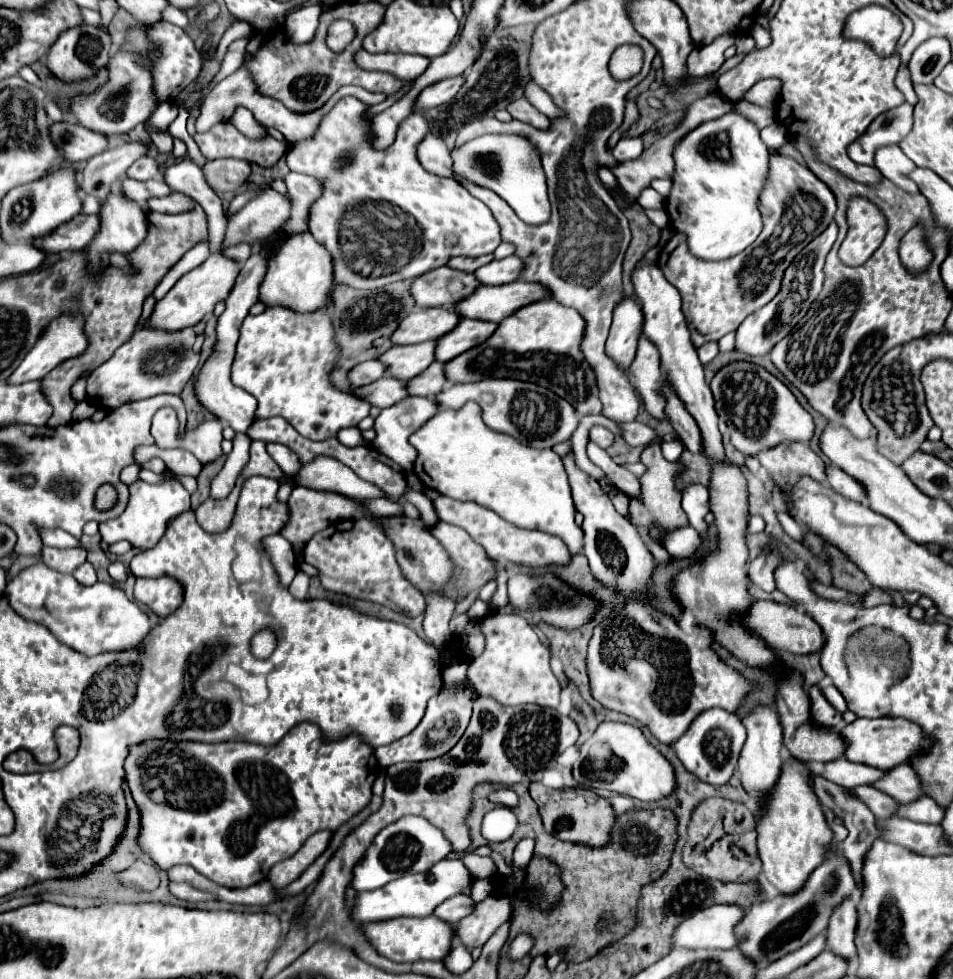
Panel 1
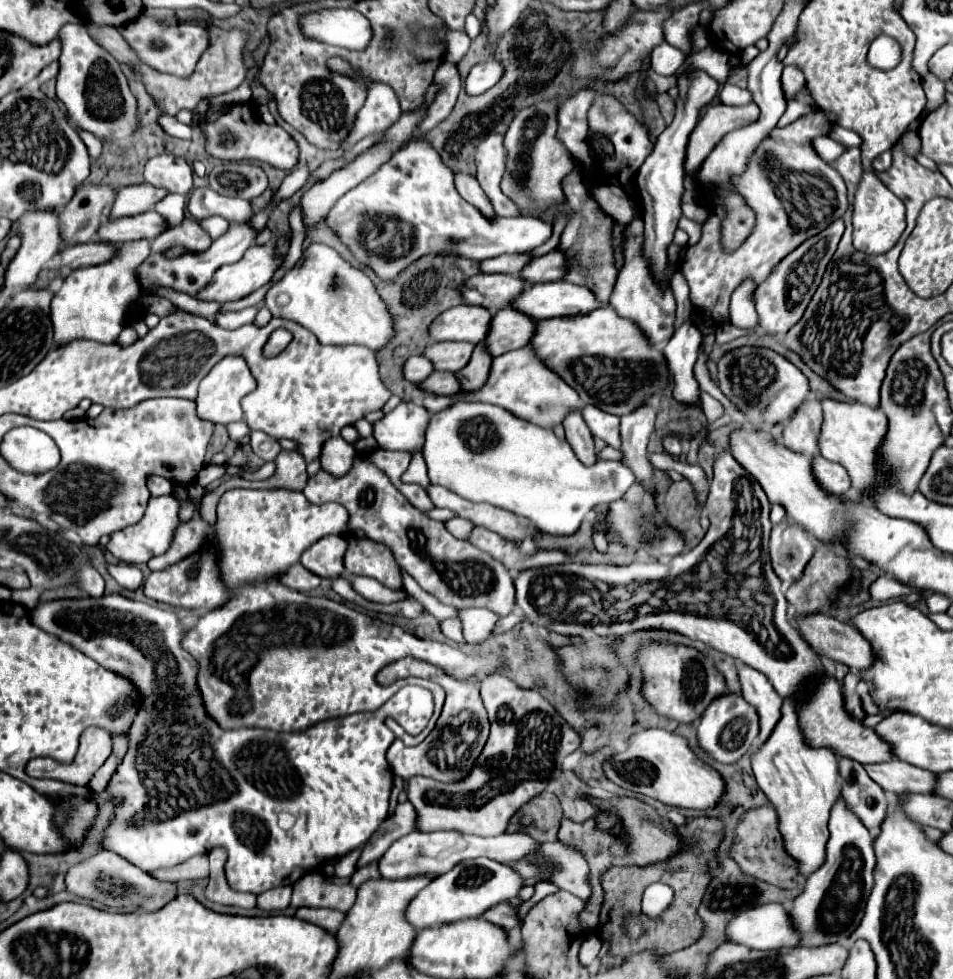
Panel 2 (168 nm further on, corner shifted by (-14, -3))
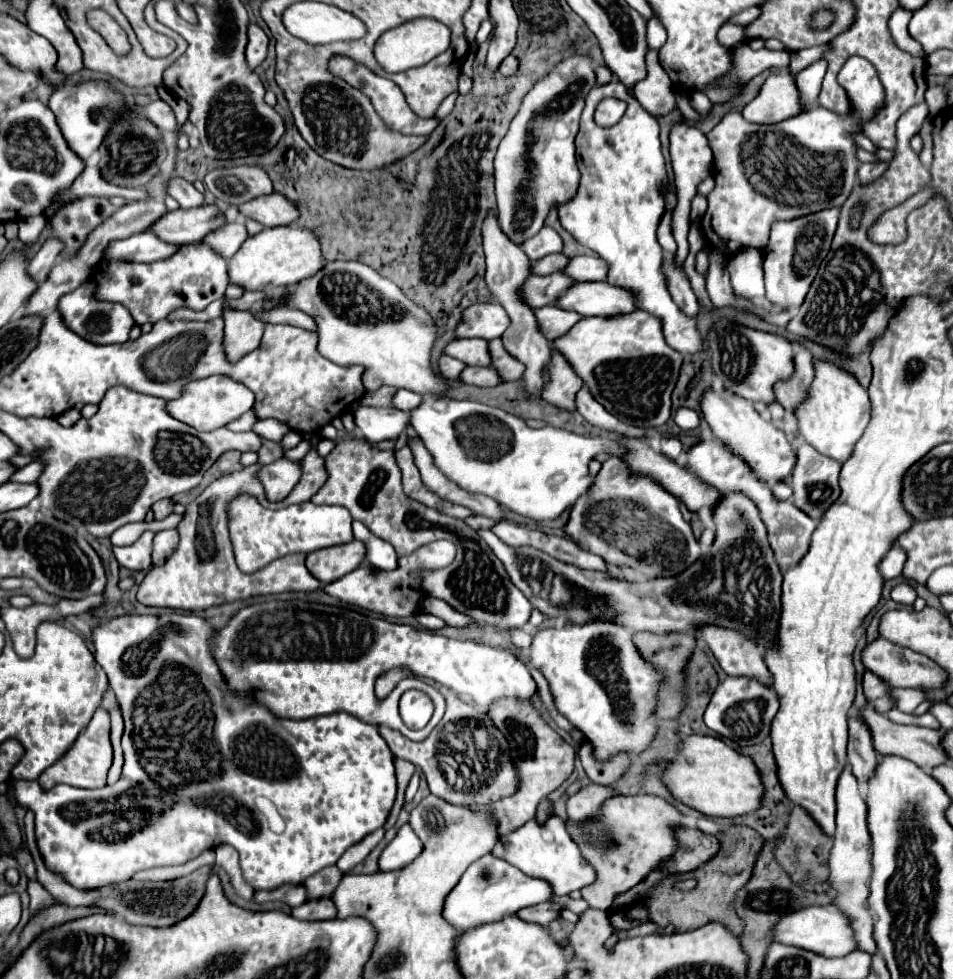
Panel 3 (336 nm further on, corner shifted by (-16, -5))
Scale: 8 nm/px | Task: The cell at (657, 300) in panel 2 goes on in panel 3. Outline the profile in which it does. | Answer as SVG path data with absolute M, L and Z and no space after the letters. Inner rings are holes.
M610 81L606 85L596 85L588 97L586 97L586 107L580 119L580 131L576 135L576 161L580 165L580 185L572 201L556 207L558 211L558 221L560 225L584 247L596 251L604 261L608 261L610 271L608 271L608 283L620 285L626 289L632 289L636 295L640 295L638 305L640 309L656 315L662 319L662 329L666 343L676 349L678 353L702 353L704 351L704 341L702 335L696 327L696 317L688 317L670 297L666 289L666 277L660 271L660 265L664 261L664 251L656 239L656 229L660 223L662 213L666 211L666 193L664 185L668 181L666 167L664 167L664 157L660 151L660 139L658 139L658 121L642 109L642 105L628 95L626 87L620 81ZM606 97L616 97L624 99L628 103L626 113L622 119L612 125L612 127L600 127L594 123L594 111L596 105L606 99Z

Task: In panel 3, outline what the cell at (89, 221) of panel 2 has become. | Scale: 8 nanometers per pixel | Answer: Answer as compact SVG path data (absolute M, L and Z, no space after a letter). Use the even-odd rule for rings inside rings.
M48 237L46 243L40 247L40 251L32 257L32 261L30 261L30 265L28 265L28 275L30 275L38 285L46 281L46 277L48 277L52 265L54 265L54 261L56 261L56 257L58 257L58 253L62 251L62 247L64 247L64 245L62 245L60 241L56 241L54 237Z

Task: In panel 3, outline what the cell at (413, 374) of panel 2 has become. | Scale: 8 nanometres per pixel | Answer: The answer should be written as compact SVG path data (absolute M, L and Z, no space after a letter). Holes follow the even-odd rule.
M442 355L440 361L438 361L438 369L444 377L448 379L458 379L458 375L462 373L464 369L464 363L462 361L456 361L454 357L448 357L448 355Z

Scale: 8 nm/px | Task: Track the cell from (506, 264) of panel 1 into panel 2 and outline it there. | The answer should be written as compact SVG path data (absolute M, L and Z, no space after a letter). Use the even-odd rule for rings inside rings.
M552 251L544 257L532 259L526 267L522 267L522 271L518 273L518 277L522 277L524 283L544 283L544 281L558 281L562 279L566 271L566 259L560 251Z

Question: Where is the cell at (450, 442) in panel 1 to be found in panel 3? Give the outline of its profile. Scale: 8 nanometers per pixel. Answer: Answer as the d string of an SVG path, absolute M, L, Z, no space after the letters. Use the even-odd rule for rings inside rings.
M426 395L420 407L412 409L410 425L448 479L470 493L484 493L536 521L556 519L588 491L594 481L594 477L588 475L588 463L594 455L607 452L620 456L624 453L624 447L620 447L609 433L582 437L552 425L530 429L520 417L498 407L450 397Z

